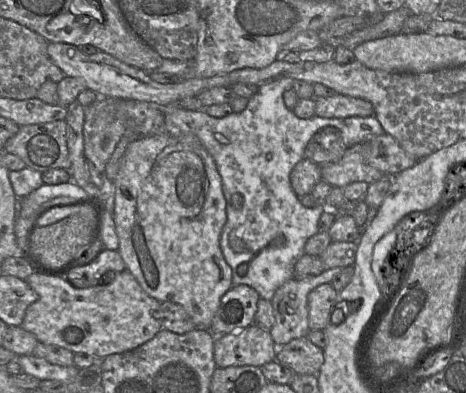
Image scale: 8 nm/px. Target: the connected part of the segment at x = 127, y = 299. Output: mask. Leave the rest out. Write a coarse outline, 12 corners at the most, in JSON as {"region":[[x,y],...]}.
{"region":[[127,269],[74,287],[35,271],[21,327],[105,358],[162,329]]}

